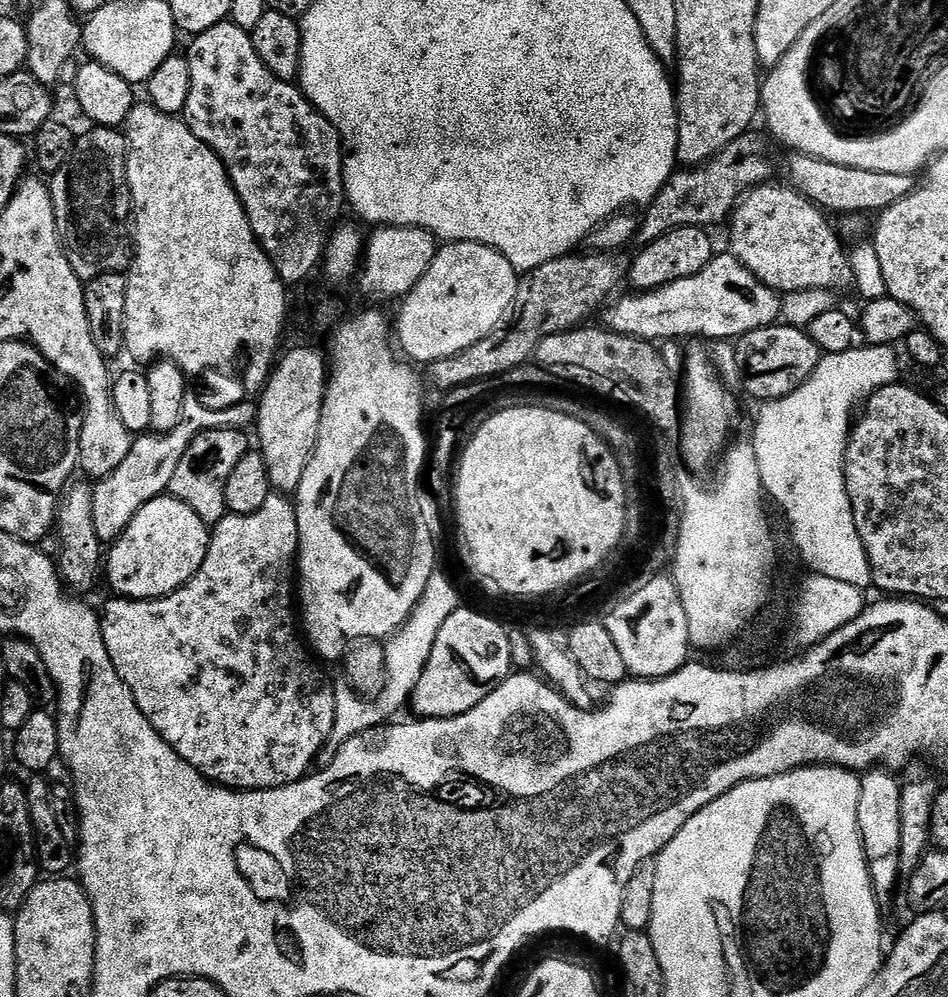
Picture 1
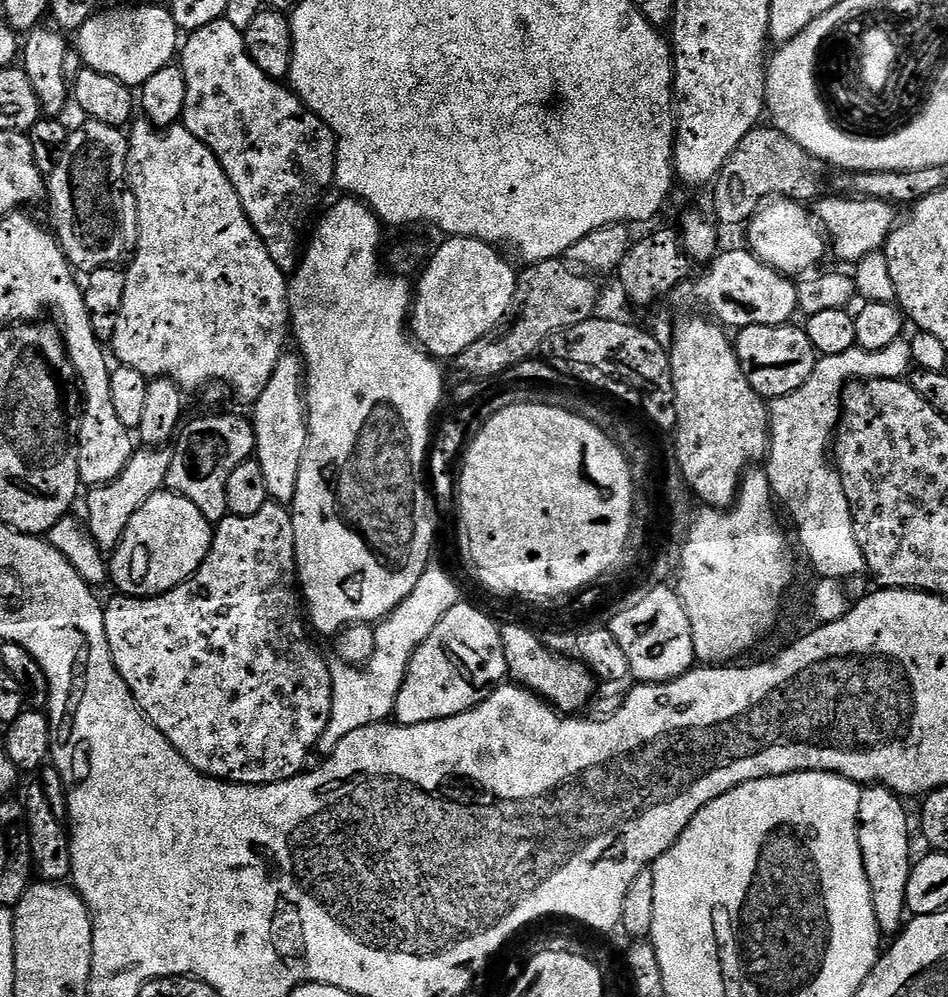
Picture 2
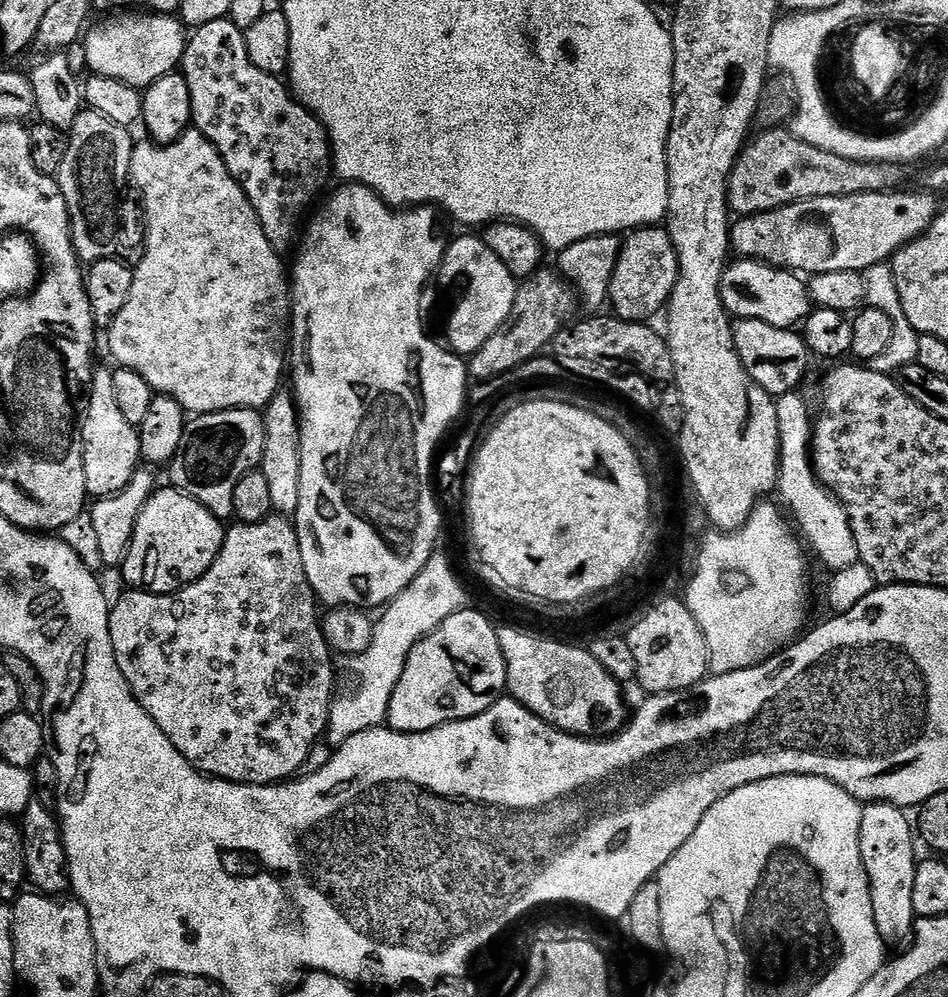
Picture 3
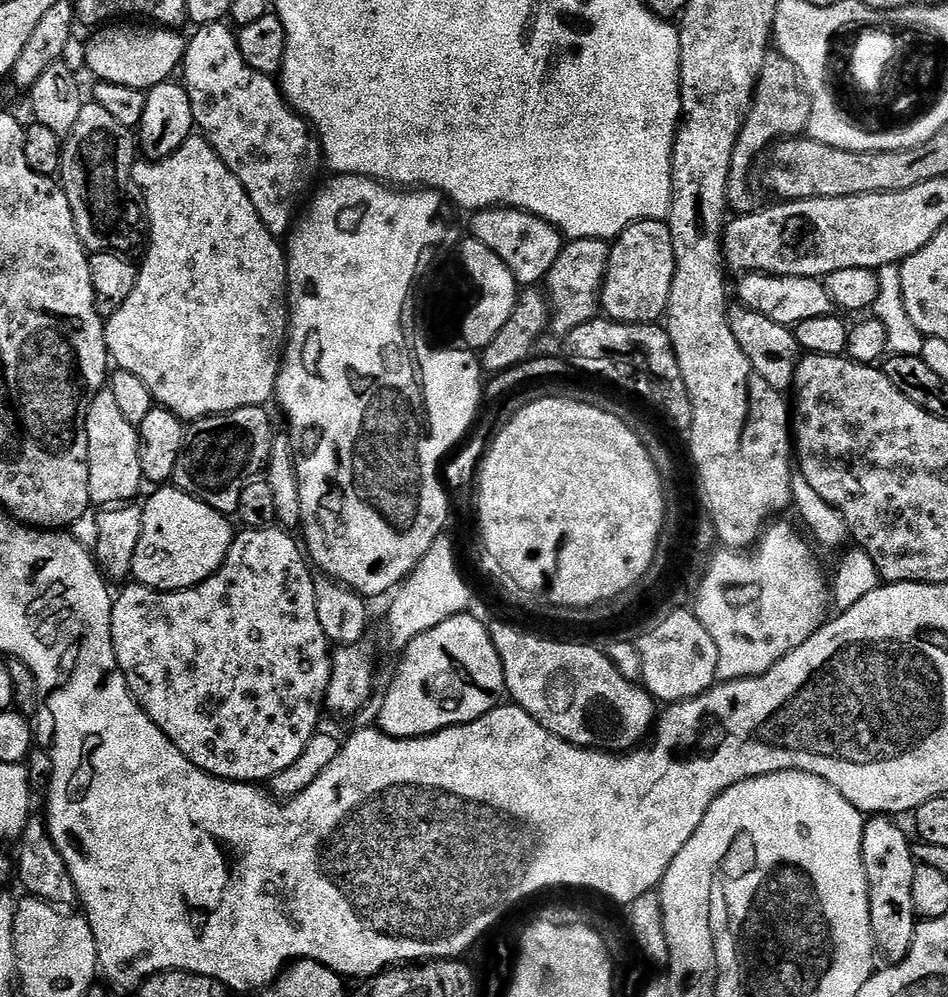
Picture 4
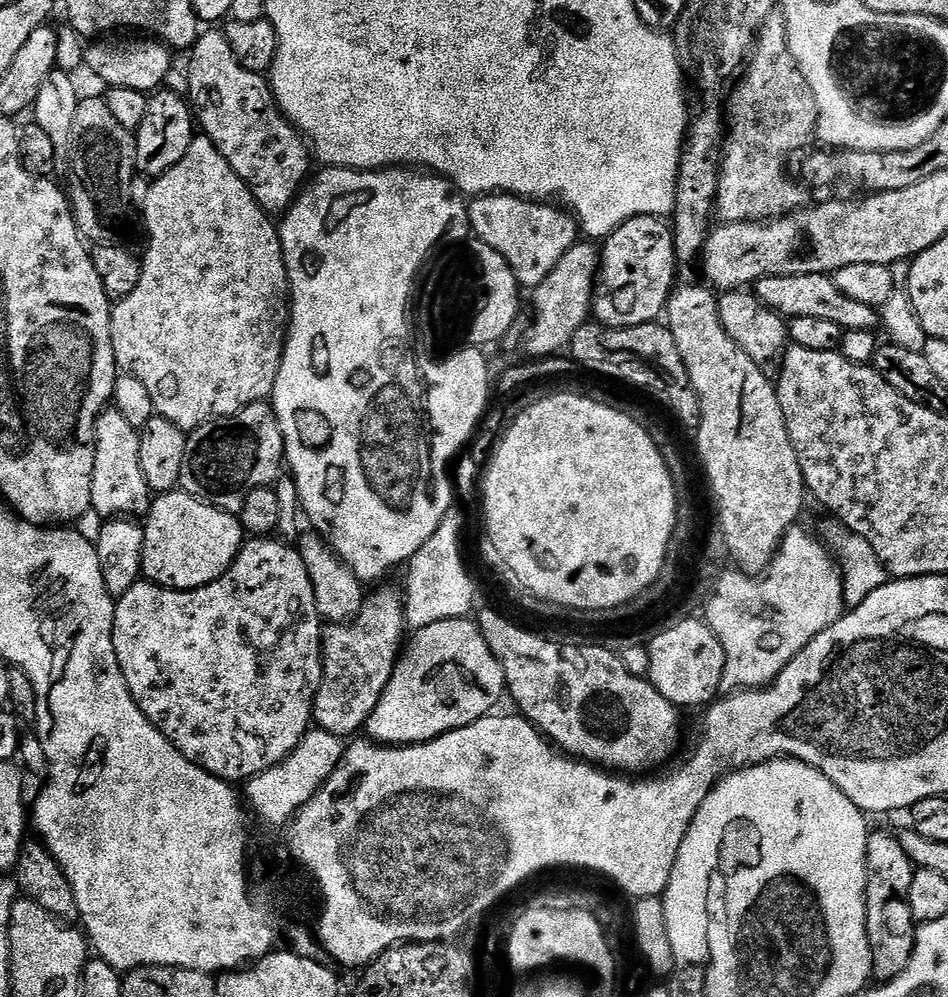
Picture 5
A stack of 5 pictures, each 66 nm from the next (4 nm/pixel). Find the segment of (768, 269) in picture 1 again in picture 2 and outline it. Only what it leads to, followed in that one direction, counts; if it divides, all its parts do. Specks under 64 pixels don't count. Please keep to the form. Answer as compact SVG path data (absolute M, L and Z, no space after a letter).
M783 198L769 199L764 207L748 221L747 247L763 264L768 264L776 272L783 272L785 276L793 278L803 277L813 270L819 269L820 263L826 256L826 236L813 213L808 212L803 203Z

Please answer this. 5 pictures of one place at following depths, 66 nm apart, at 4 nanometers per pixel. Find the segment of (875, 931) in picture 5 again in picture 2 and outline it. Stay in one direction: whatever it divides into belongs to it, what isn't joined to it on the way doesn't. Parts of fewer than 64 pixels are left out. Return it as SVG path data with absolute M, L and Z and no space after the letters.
M883 786L865 787L858 802L858 846L862 850L862 862L870 882L874 918L881 933L888 938L895 937L906 923L906 882L910 882L910 870L914 863L914 828L908 825L904 804L901 797Z

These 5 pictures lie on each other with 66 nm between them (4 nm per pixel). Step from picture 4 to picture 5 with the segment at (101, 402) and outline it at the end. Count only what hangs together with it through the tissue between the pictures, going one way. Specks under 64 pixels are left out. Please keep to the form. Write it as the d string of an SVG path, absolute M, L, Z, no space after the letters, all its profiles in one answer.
M115 406L105 408L96 423L96 453L94 454L94 478L90 482L91 511L97 512L100 518L140 518L152 507L154 499L146 482L146 474L142 474L142 462L138 462L138 429L130 426L122 414L118 414Z

